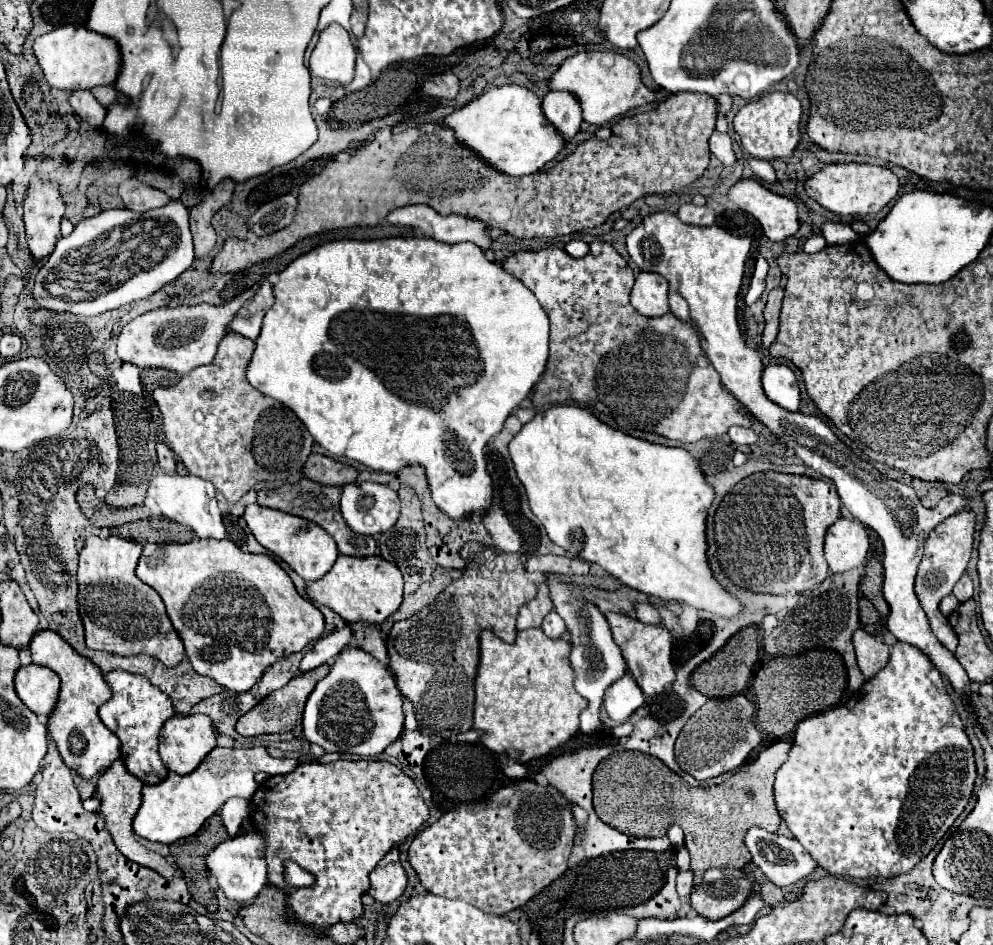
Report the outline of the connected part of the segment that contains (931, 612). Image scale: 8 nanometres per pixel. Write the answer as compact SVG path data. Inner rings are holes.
M964 510L964 512L958 512L958 514L952 514L948 516L946 520L942 520L926 538L926 544L924 544L924 558L918 566L918 574L916 574L916 596L928 616L928 622L930 622L930 628L932 628L932 634L938 638L938 642L948 648L950 652L956 652L956 646L958 646L958 640L956 640L956 634L952 632L948 620L940 614L938 610L938 604L944 596L952 594L952 588L954 584L960 580L960 576L964 574L966 566L968 566L968 560L970 560L970 554L972 554L972 538L974 538L974 514Z

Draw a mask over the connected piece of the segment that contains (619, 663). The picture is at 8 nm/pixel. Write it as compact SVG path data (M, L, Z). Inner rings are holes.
M558 574L546 576L546 584L550 588L550 598L552 598L554 610L562 616L562 620L566 622L566 630L570 632L570 644L572 644L570 666L574 670L574 690L582 698L588 700L588 708L580 714L580 730L584 734L592 734L592 732L600 730L598 710L602 706L604 692L616 680L620 680L622 676L626 676L628 666L626 666L626 660L624 660L620 648L614 644L608 620L598 610L598 606L592 604L586 598L584 588L580 588L580 586L576 588L576 584L572 584L570 580L564 580Z

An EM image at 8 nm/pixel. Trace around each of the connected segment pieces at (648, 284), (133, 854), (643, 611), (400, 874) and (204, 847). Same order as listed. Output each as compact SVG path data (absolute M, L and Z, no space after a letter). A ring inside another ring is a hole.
M640 272L630 294L632 306L644 316L662 316L668 306L668 282L660 274Z
M118 758L118 760L108 768L108 772L102 772L102 774L100 774L100 780L98 780L98 794L100 794L100 798L102 798L100 812L104 814L106 828L108 828L108 832L112 834L114 844L118 846L118 850L120 850L128 860L138 862L138 864L142 864L142 866L146 866L146 868L152 868L152 870L156 870L158 874L162 874L166 880L170 880L170 878L174 876L174 866L168 864L166 858L162 858L160 854L156 854L156 852L148 850L146 846L142 846L142 844L136 840L136 836L134 836L132 818L134 818L134 814L136 814L136 810L138 810L138 806L140 806L140 790L142 790L142 782L140 782L136 776L132 776L132 774L126 770L124 762Z
M636 602L634 610L636 610L636 618L640 622L644 622L644 624L658 624L660 622L658 610L652 604L648 604L648 602Z
M390 850L378 866L370 872L370 888L368 894L376 900L376 904L390 904L402 896L406 888L406 872L400 866L398 850Z
M214 814L204 822L204 828L200 828L200 832L196 836L170 844L170 854L176 862L176 866L184 872L192 898L196 902L200 902L202 906L206 906L208 910L216 896L208 884L206 856L226 838L228 838L228 834L222 824L222 818L218 814Z

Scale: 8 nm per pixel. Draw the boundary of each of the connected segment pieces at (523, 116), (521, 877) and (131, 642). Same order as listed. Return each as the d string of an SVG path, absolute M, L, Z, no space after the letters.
M504 84L446 116L444 126L454 128L456 138L496 170L510 176L526 176L542 170L566 146L566 138L548 122L540 104L542 100L532 90L518 84Z
M516 780L502 786L488 800L458 804L438 822L420 830L410 844L408 862L430 894L460 898L488 914L508 914L510 910L524 906L566 872L574 838L576 820L572 814L572 802L552 786L540 786L534 780Z
M92 536L86 540L78 566L78 604L86 628L86 644L92 650L106 650L120 656L148 654L166 666L176 666L184 658L184 646L172 628L162 598L134 574L140 552L140 544L118 536L106 540Z

